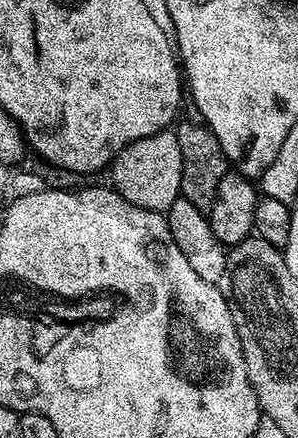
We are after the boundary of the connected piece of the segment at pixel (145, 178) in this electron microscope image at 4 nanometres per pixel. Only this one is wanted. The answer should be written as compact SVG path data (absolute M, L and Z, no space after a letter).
M165 130L126 146L116 155L111 172L116 179L114 190L122 198L126 198L126 202L142 206L146 210L167 213L168 207L181 199L182 150L178 150L175 131Z

